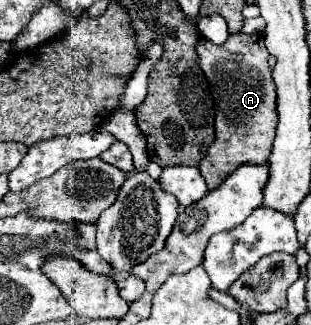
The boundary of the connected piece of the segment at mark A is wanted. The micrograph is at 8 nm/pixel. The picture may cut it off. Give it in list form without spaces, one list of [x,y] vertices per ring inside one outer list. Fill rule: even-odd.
[[[236,33],[222,45],[200,39],[196,51],[216,103],[216,139],[210,143],[198,169],[206,179],[208,189],[216,189],[240,163],[264,163],[268,159],[278,123],[276,91],[262,33]]]

